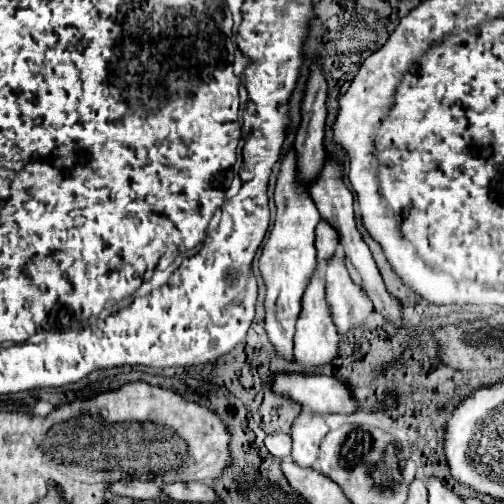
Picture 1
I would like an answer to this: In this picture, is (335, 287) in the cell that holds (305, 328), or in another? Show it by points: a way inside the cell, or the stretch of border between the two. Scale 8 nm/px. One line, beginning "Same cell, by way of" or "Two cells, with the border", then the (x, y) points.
Two cells, with the border (321, 269), (325, 281), (325, 298), (328, 302), (329, 314), (331, 314), (332, 321), (337, 327), (339, 336), (342, 337)

